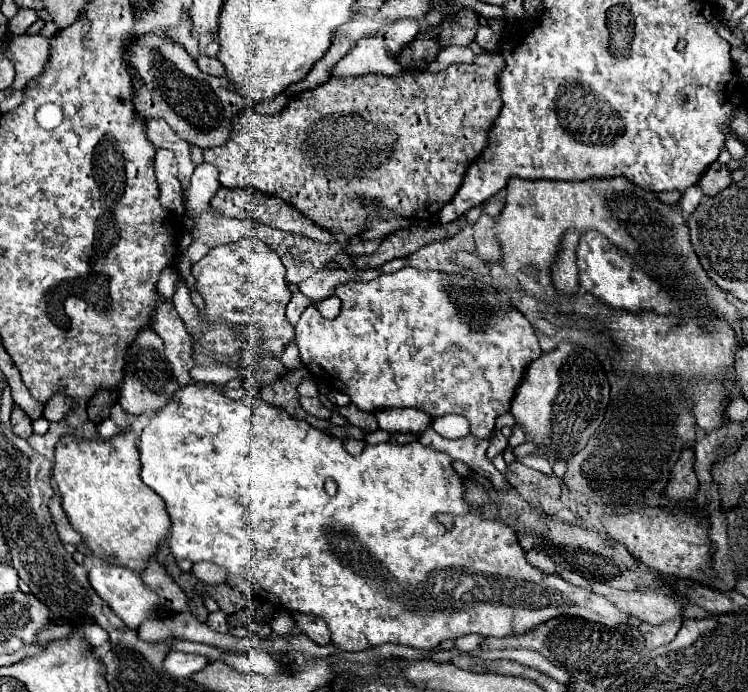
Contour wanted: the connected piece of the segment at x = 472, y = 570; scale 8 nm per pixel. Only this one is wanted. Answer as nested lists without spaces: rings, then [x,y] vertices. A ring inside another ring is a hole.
[[[186,385],[176,391],[176,397],[172,399],[172,403],[164,407],[164,411],[158,411],[156,415],[150,417],[150,423],[140,433],[140,461],[142,461],[142,471],[140,471],[142,481],[154,493],[158,493],[166,503],[166,511],[172,521],[168,531],[168,543],[176,559],[190,559],[192,563],[198,561],[216,563],[226,569],[227,582],[230,585],[237,586],[239,581],[246,581],[258,595],[264,591],[266,599],[288,611],[312,613],[322,617],[332,631],[332,643],[344,651],[362,651],[384,643],[430,649],[438,647],[446,639],[458,639],[470,633],[482,637],[506,637],[512,633],[530,631],[532,627],[560,615],[582,617],[606,627],[632,625],[632,617],[620,611],[608,599],[596,595],[590,589],[576,587],[564,581],[556,573],[550,575],[532,567],[526,561],[522,547],[518,545],[514,529],[508,523],[484,519],[474,505],[468,507],[468,501],[464,499],[464,481],[454,471],[452,457],[432,447],[424,447],[418,441],[412,441],[408,445],[396,445],[390,441],[380,445],[366,445],[358,457],[352,457],[350,453],[346,453],[344,443],[338,437],[312,427],[304,419],[290,417],[284,409],[268,405],[260,397],[232,401],[220,395],[220,391],[216,391],[212,385],[202,385],[202,387]],[[328,479],[336,481],[338,485],[338,493],[334,497],[330,497],[324,491],[324,483]]]

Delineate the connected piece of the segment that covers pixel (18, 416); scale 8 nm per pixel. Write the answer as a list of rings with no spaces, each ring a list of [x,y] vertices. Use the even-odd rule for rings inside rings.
[[[18,407],[12,411],[12,431],[22,439],[28,439],[32,435],[32,423]]]

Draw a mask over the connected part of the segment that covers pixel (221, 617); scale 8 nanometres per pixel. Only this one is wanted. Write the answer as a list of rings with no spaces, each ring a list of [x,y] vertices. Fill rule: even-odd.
[[[216,611],[216,613],[210,613],[208,615],[208,621],[206,621],[214,631],[218,633],[230,633],[232,631],[232,625],[228,623],[228,615],[224,611]]]

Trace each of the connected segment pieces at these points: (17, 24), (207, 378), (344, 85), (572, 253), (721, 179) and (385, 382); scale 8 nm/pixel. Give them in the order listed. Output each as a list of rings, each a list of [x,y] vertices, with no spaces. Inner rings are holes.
[[[20,9],[18,15],[10,21],[10,29],[12,29],[12,33],[22,35],[22,33],[28,31],[28,27],[30,27],[36,19],[42,19],[45,22],[51,20],[50,15],[46,10]]]
[[[216,365],[216,367],[192,367],[190,379],[198,381],[198,383],[216,383],[216,385],[226,385],[226,381],[238,377],[242,379],[242,375],[234,369],[226,369],[224,365]]]
[[[482,53],[482,55],[476,55],[474,63],[470,63],[470,65],[452,65],[452,67],[440,71],[440,73],[410,71],[410,73],[404,73],[404,77],[396,77],[396,79],[390,79],[390,81],[382,79],[382,77],[372,77],[372,75],[330,77],[328,83],[324,83],[316,89],[292,95],[288,105],[278,115],[260,115],[256,111],[240,113],[232,123],[230,139],[222,147],[206,149],[204,161],[212,163],[220,171],[222,187],[230,187],[230,189],[232,187],[254,187],[254,189],[260,189],[260,191],[274,195],[274,197],[280,197],[288,205],[296,207],[314,225],[318,225],[322,229],[340,227],[340,231],[344,231],[350,237],[360,235],[366,229],[368,209],[366,209],[364,203],[368,203],[368,201],[372,201],[372,205],[386,207],[400,217],[422,221],[422,219],[428,219],[434,213],[438,213],[446,203],[450,203],[454,199],[456,191],[462,185],[466,169],[470,167],[470,163],[474,159],[478,159],[482,155],[484,147],[490,145],[490,131],[492,131],[492,125],[494,125],[494,121],[496,121],[496,117],[502,109],[502,99],[500,99],[500,91],[498,91],[498,73],[502,69],[504,69],[504,59],[498,53]]]
[[[568,231],[568,235],[564,237],[564,251],[560,251],[560,259],[556,261],[556,267],[552,267],[552,279],[560,293],[568,293],[568,295],[580,293],[578,267],[576,267],[578,239],[580,239],[578,231]]]
[[[718,161],[712,163],[698,181],[704,195],[716,195],[716,193],[724,191],[726,187],[730,187],[730,183],[732,183],[732,171]]]
[[[404,267],[396,273],[380,275],[374,281],[350,281],[350,283],[336,285],[336,295],[342,301],[340,315],[334,321],[328,321],[320,315],[316,305],[306,307],[300,321],[294,327],[294,331],[296,331],[294,339],[296,339],[296,345],[302,353],[302,363],[312,371],[312,375],[318,375],[320,379],[326,379],[324,383],[328,383],[330,387],[334,387],[340,393],[346,393],[352,399],[352,403],[362,411],[380,411],[380,409],[388,409],[388,407],[412,407],[412,409],[420,409],[420,411],[428,413],[430,417],[442,417],[442,415],[456,413],[456,415],[464,415],[470,421],[470,433],[474,437],[490,439],[492,431],[494,431],[496,417],[510,411],[510,403],[514,399],[514,393],[516,393],[518,385],[522,383],[522,377],[524,377],[528,365],[542,355],[542,349],[538,345],[538,337],[536,337],[530,321],[516,307],[512,307],[510,297],[506,293],[502,293],[500,289],[480,287],[478,281],[472,279],[472,277],[464,277],[464,275],[456,275],[456,273],[420,271],[420,269],[414,269],[414,267]]]

